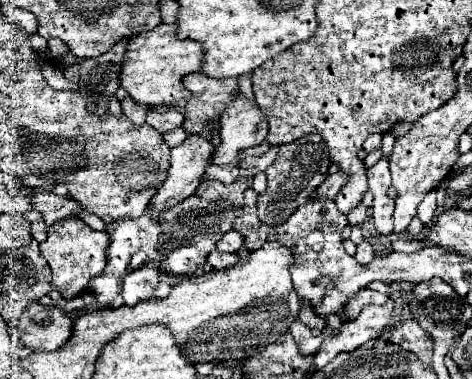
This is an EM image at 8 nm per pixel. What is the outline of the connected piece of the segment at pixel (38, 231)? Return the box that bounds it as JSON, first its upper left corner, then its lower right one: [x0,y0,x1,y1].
[30,215,47,243]

